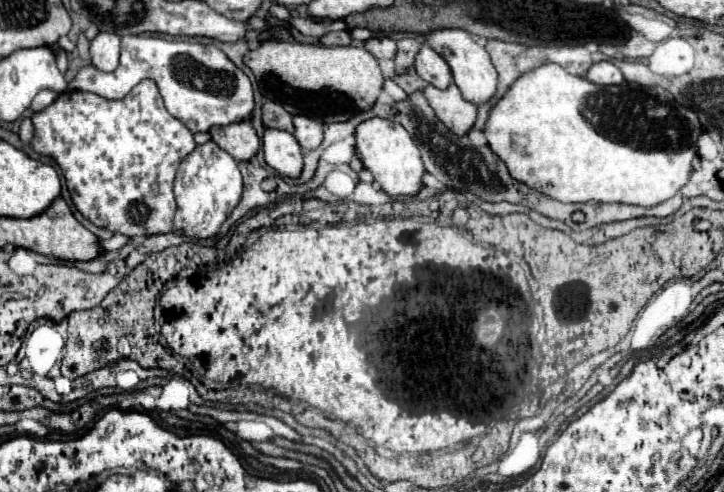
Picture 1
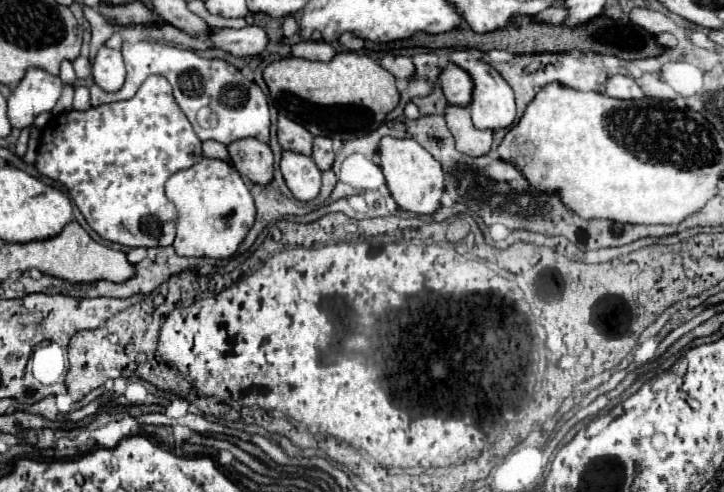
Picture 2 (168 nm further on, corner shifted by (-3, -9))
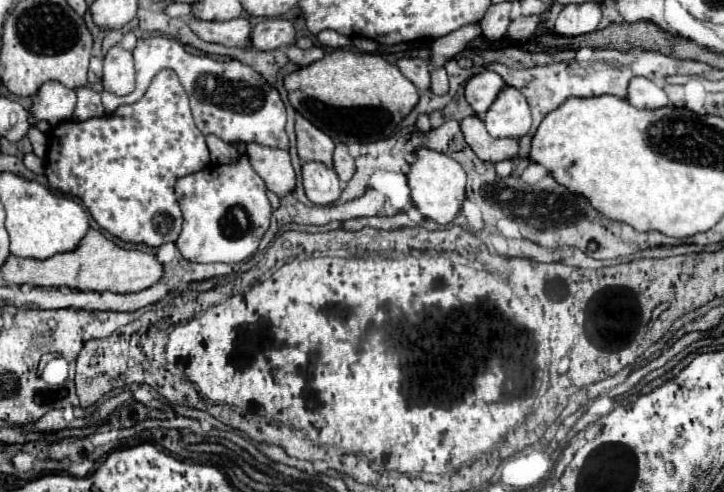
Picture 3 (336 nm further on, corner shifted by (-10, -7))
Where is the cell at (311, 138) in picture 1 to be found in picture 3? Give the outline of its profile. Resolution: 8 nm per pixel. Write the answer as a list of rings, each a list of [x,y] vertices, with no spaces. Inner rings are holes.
[[[336,144],[336,150],[334,150],[334,170],[336,170],[336,174],[340,176],[342,182],[348,182],[354,176],[354,172],[356,172],[354,158],[348,154],[348,148],[344,144]]]

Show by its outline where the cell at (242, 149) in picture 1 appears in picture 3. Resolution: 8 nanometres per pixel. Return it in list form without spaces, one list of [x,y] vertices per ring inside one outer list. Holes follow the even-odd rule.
[[[248,144],[246,150],[252,168],[266,182],[266,188],[278,198],[288,196],[296,186],[296,172],[290,164],[290,154],[280,148]]]

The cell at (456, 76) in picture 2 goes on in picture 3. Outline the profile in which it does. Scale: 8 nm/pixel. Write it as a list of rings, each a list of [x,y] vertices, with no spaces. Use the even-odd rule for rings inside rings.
[[[484,70],[476,76],[472,76],[466,84],[466,100],[474,108],[478,116],[484,116],[486,110],[492,106],[496,96],[506,88],[506,82],[502,76],[498,76],[492,70]]]

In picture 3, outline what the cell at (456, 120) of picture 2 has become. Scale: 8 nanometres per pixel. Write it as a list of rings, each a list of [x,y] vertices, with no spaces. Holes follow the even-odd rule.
[[[478,116],[464,118],[460,122],[460,128],[464,132],[466,144],[484,162],[500,162],[500,160],[508,160],[508,158],[516,158],[518,156],[518,140],[492,138],[486,132],[484,122]]]

